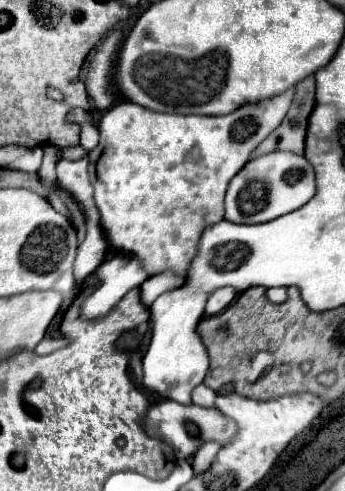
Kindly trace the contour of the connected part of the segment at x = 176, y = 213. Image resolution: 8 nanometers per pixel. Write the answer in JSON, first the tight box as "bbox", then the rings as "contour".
{"bbox":[88,89,296,275],"contour":[[[288,89],[282,95],[248,103],[234,113],[220,117],[156,113],[130,101],[120,101],[108,109],[98,121],[100,143],[88,153],[88,171],[96,207],[100,211],[100,223],[108,233],[110,245],[122,253],[136,255],[148,275],[166,269],[186,275],[204,225],[224,219],[224,193],[230,179],[246,165],[254,147],[282,123],[292,105],[294,91],[296,89]]]}

